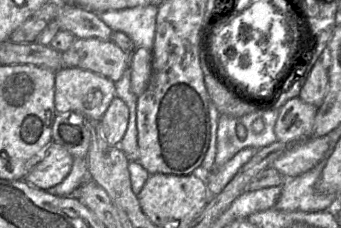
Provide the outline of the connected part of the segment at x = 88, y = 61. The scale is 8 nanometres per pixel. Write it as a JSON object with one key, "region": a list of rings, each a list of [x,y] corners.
{"region":[[[77,38],[61,57],[63,67],[88,70],[115,83],[130,67],[131,53],[124,52],[111,40]]]}

